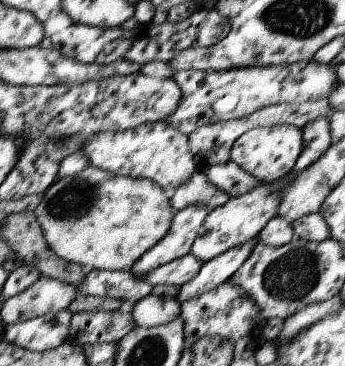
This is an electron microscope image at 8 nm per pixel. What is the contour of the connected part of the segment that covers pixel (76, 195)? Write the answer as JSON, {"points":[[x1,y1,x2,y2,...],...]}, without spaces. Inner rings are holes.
{"points":[[87,165,73,177,57,178,42,194,41,202,33,213,49,248,67,264,81,265,87,271,120,271,130,270,145,252,168,233,175,210,168,194,156,182,146,178,122,177]]}

